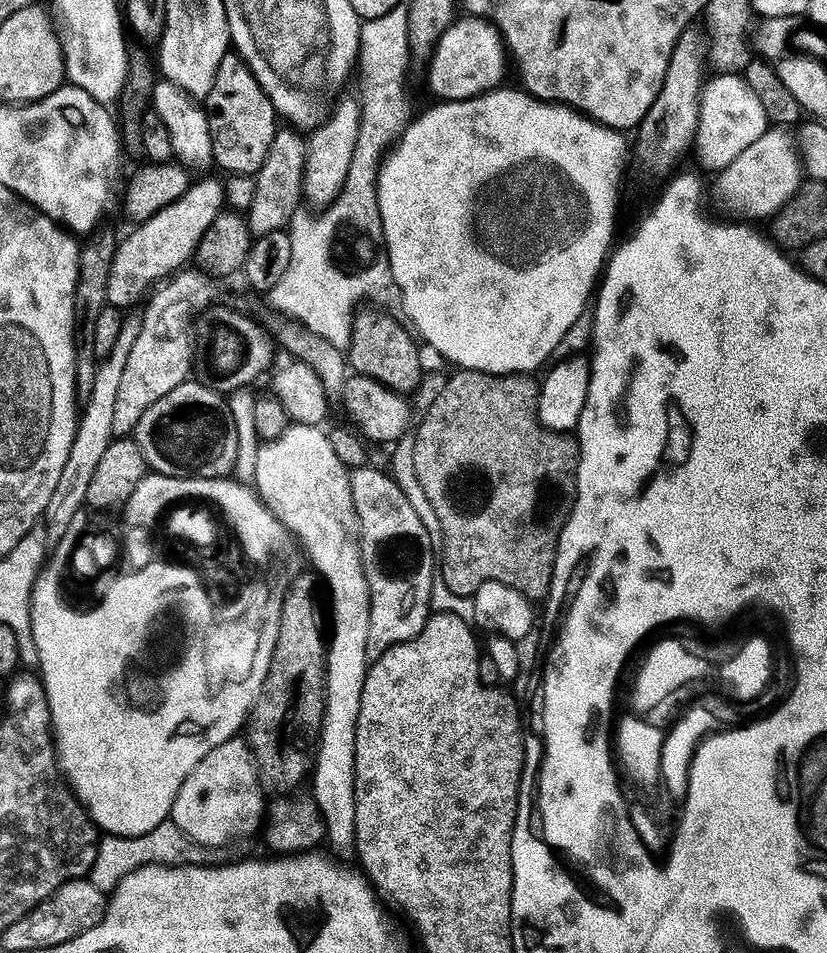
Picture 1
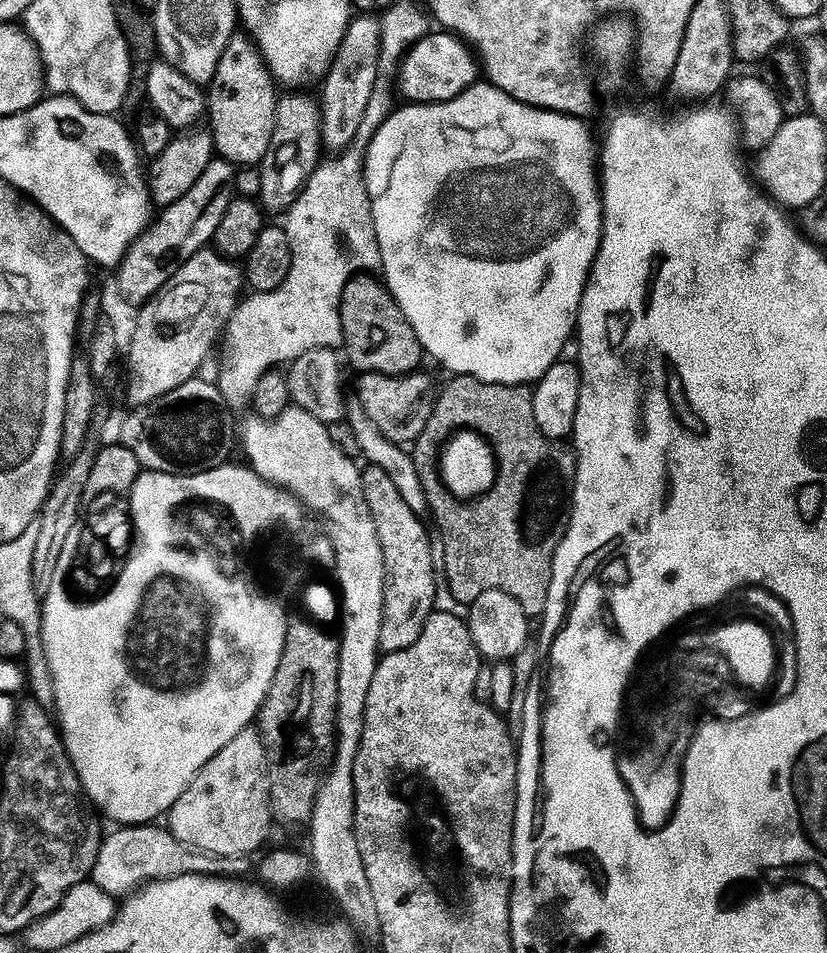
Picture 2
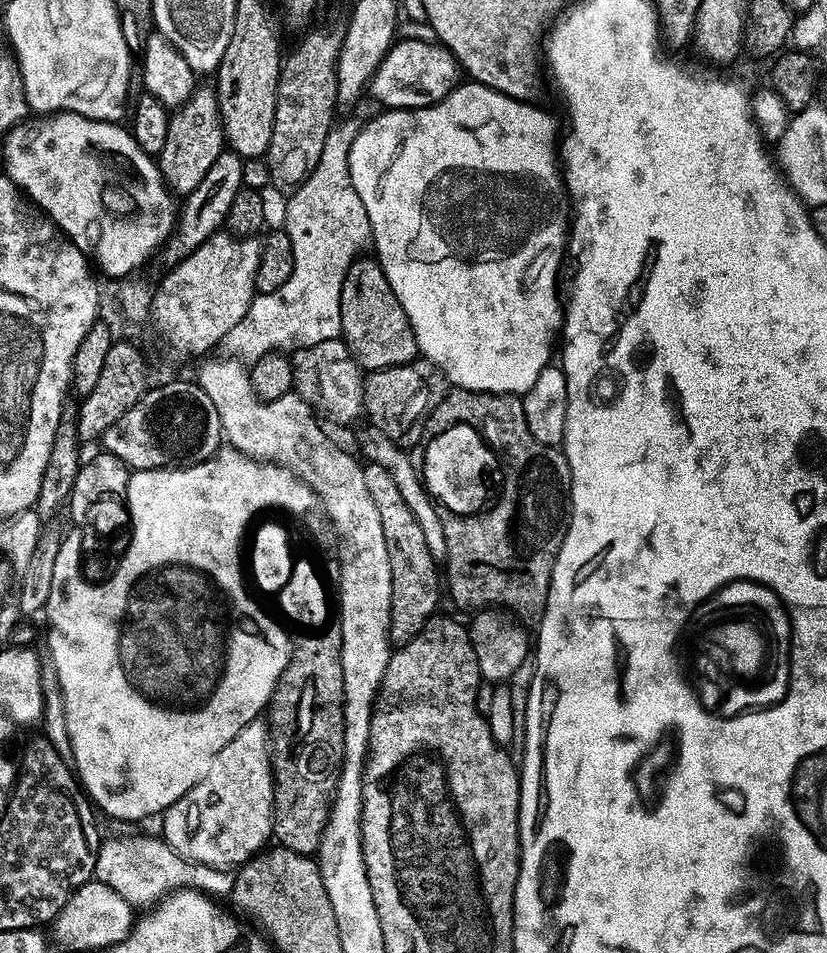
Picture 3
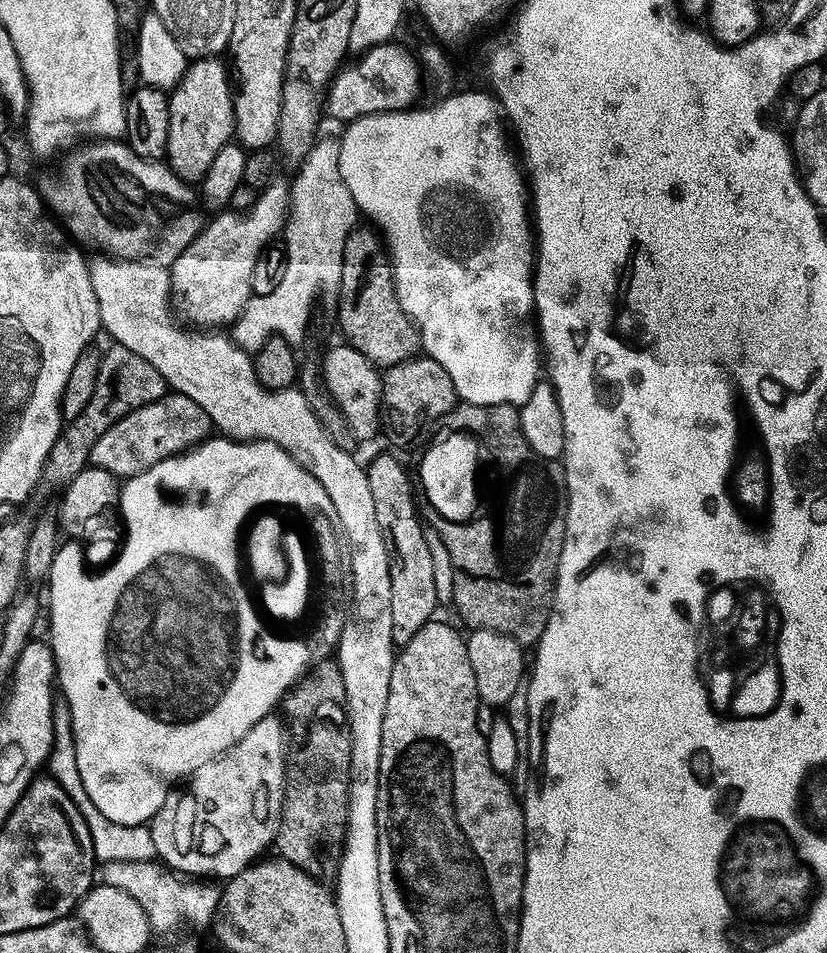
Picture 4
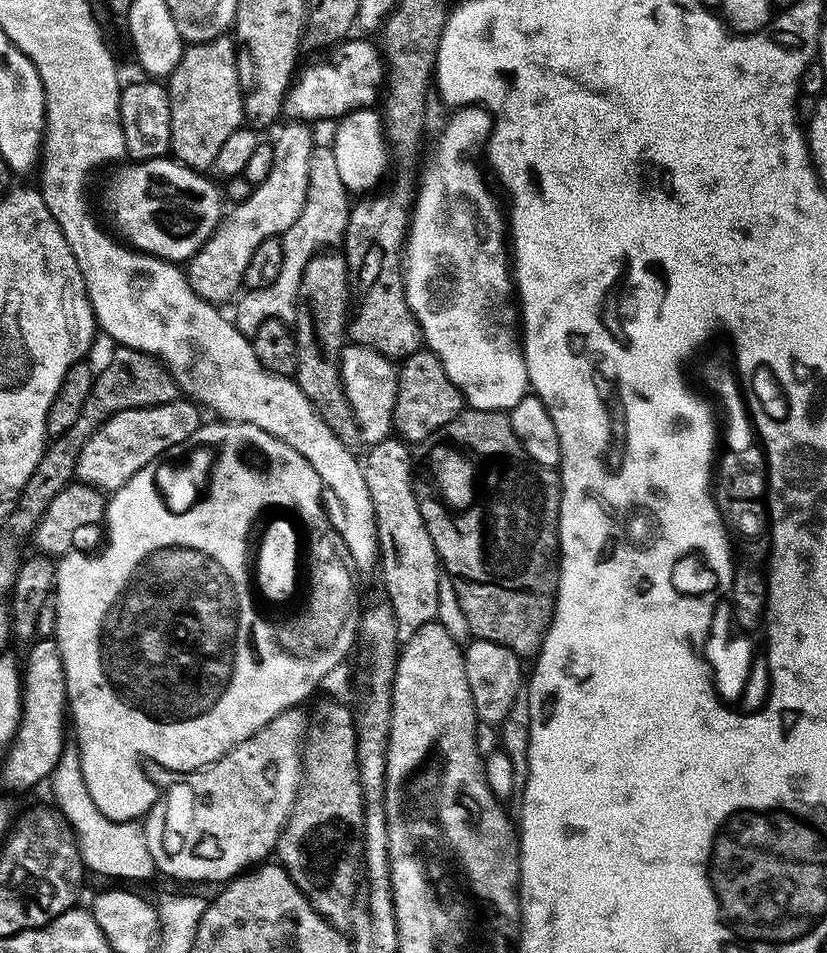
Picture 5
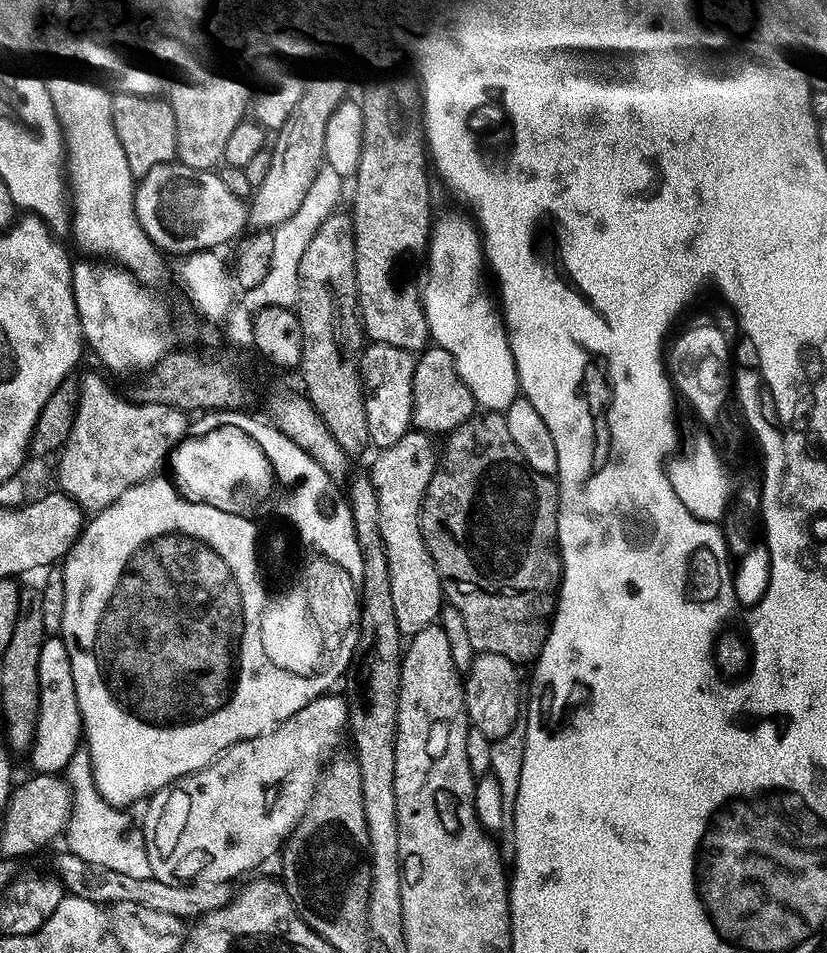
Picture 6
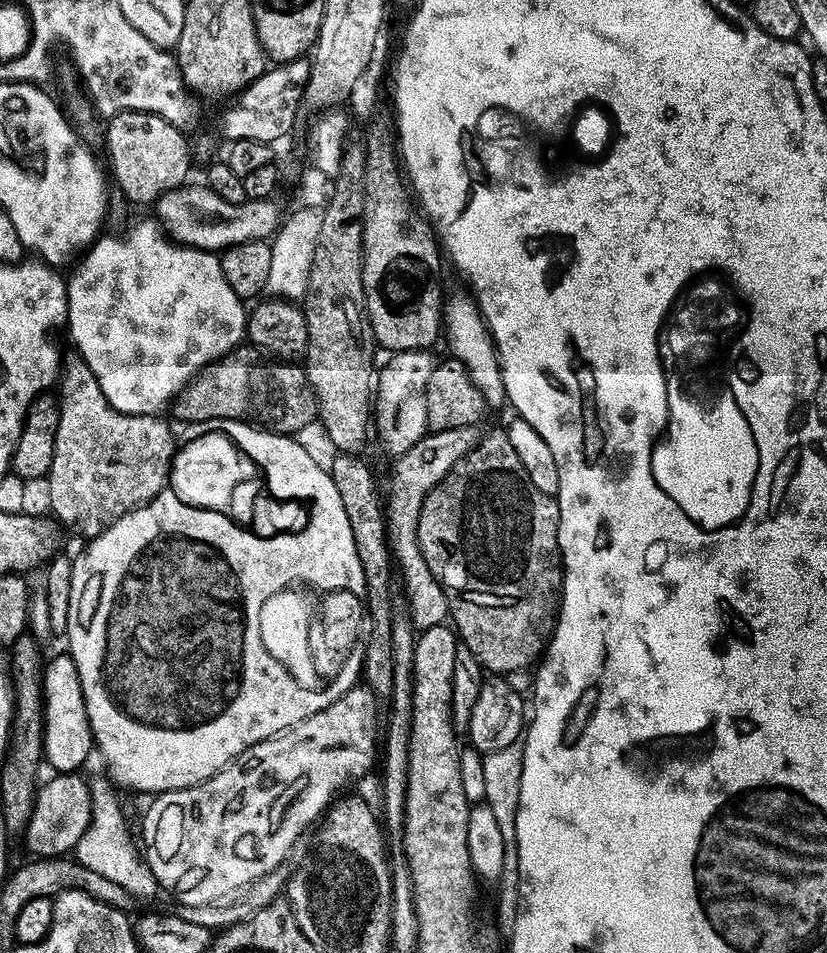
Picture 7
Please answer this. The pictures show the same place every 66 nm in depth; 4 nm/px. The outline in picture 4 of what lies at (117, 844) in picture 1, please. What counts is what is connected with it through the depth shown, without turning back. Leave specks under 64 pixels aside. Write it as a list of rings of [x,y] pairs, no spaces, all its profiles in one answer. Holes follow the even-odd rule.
[[[155,859],[146,861],[110,861],[99,869],[98,876],[103,883],[110,886],[118,886],[118,890],[126,890],[126,894],[130,894],[130,898],[134,898],[134,902],[138,902],[138,906],[142,906],[142,910],[148,919],[149,929],[153,933],[161,932],[164,936],[174,935],[179,930],[180,923],[211,925],[216,914],[216,908],[220,905],[221,889],[212,885],[215,883],[201,882],[196,878],[185,878],[183,875],[169,870],[163,863],[157,862]]]

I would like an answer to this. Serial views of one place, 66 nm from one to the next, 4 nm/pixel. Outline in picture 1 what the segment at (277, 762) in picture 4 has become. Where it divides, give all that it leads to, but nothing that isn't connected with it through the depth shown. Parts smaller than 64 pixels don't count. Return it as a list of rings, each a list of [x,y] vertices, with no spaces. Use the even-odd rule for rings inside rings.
[[[233,738],[214,746],[178,790],[172,803],[171,823],[176,824],[189,838],[199,844],[214,846],[231,845],[231,840],[248,836],[259,829],[266,812],[266,789],[256,767],[256,757],[247,739]]]

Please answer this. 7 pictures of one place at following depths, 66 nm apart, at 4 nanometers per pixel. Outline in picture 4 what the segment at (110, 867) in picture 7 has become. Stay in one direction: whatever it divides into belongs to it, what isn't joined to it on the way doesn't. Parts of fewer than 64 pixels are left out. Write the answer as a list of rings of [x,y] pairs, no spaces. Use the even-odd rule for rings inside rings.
[[[62,696],[57,697],[52,703],[52,721],[54,722],[54,742],[51,754],[48,757],[47,769],[51,775],[75,802],[81,810],[86,824],[90,828],[91,841],[94,842],[96,857],[103,863],[110,861],[146,861],[157,857],[154,846],[153,834],[147,825],[122,826],[121,823],[111,822],[94,805],[82,785],[82,776],[78,771],[77,746],[73,736],[73,716],[67,700]]]

